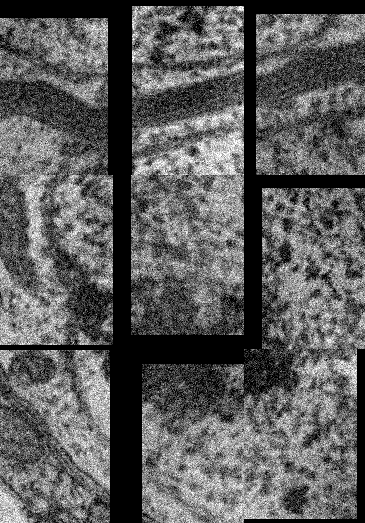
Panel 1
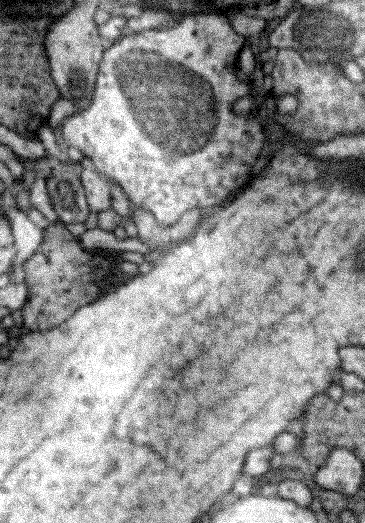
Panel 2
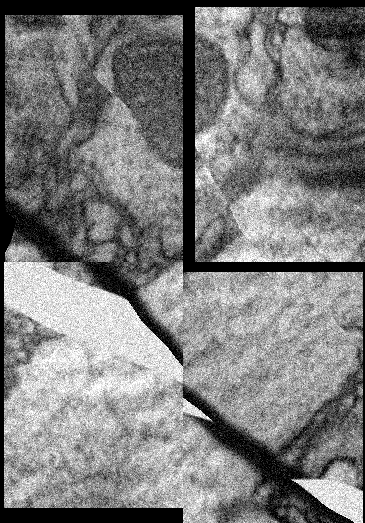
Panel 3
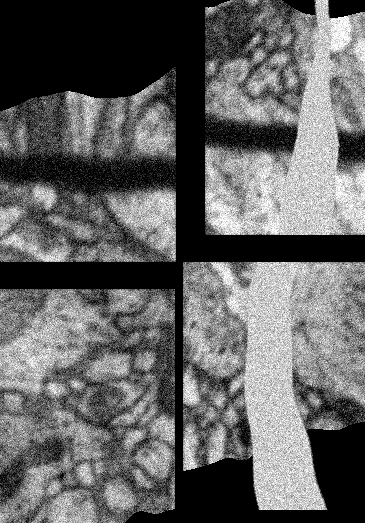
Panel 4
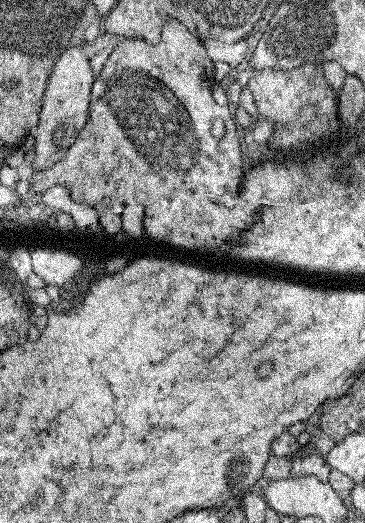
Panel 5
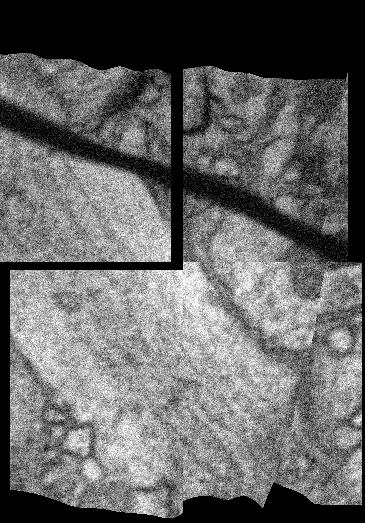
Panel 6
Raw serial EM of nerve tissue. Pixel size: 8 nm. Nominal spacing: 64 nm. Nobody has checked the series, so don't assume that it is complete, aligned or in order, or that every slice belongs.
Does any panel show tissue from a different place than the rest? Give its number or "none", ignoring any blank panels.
1

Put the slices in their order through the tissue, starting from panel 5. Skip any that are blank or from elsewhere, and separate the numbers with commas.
5, 6, 2, 3, 4

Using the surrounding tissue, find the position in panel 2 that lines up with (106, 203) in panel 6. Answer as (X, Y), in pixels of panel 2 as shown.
(132, 331)

